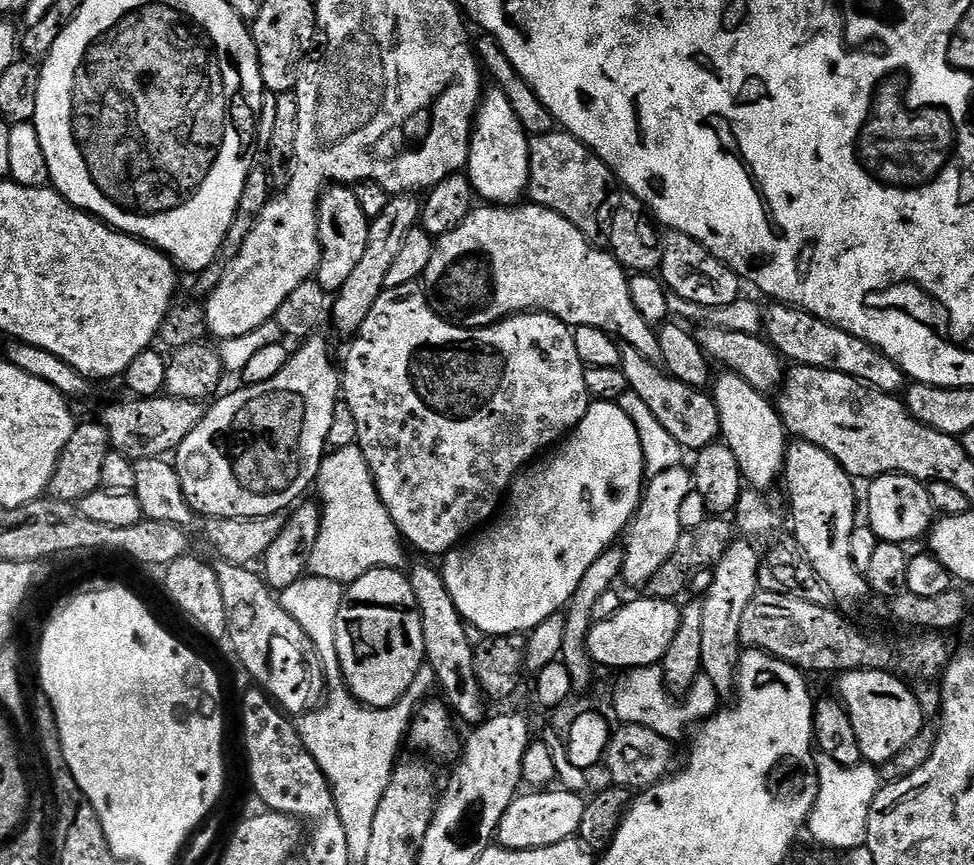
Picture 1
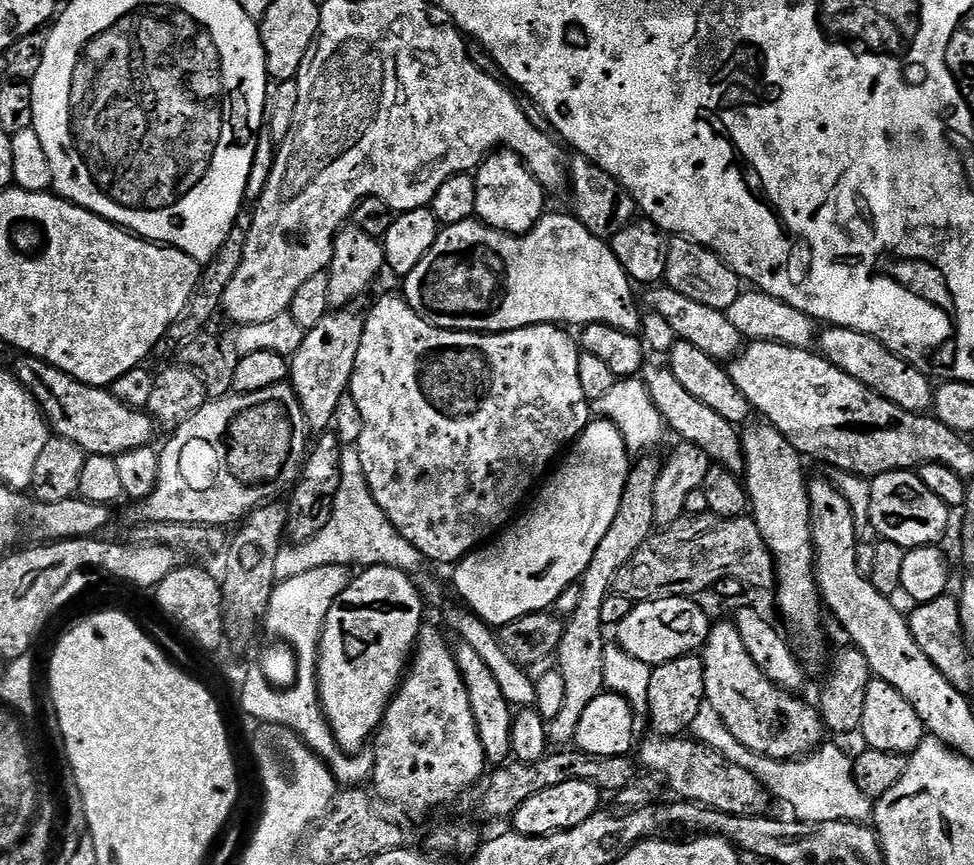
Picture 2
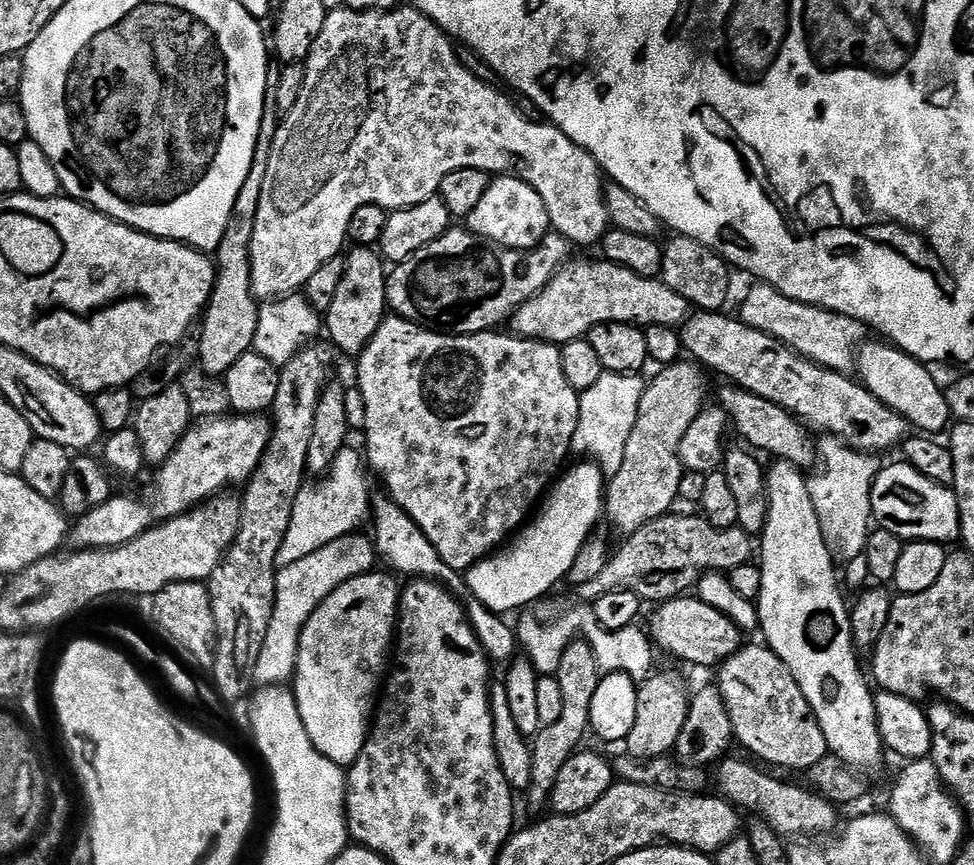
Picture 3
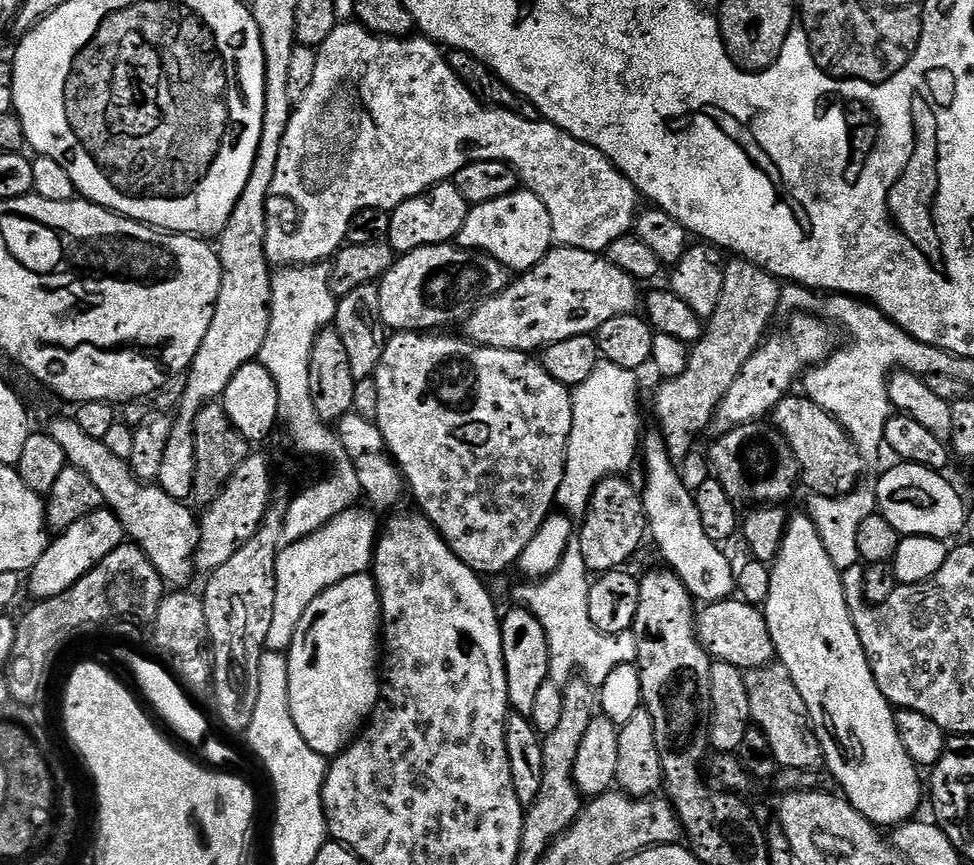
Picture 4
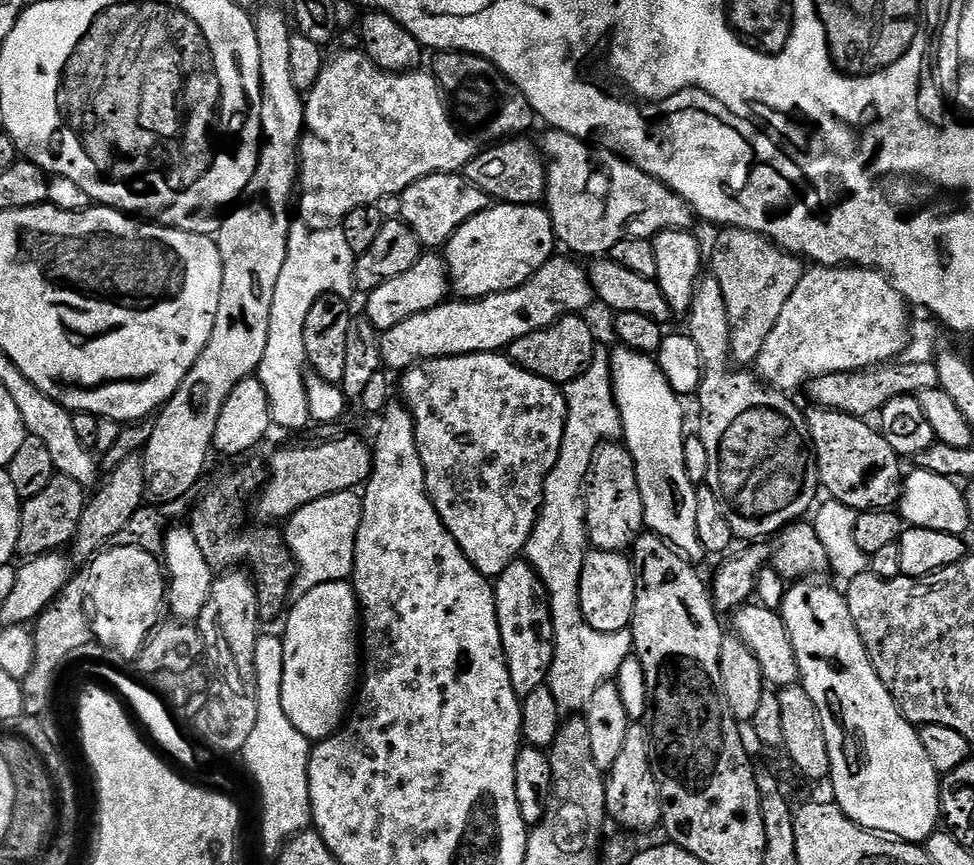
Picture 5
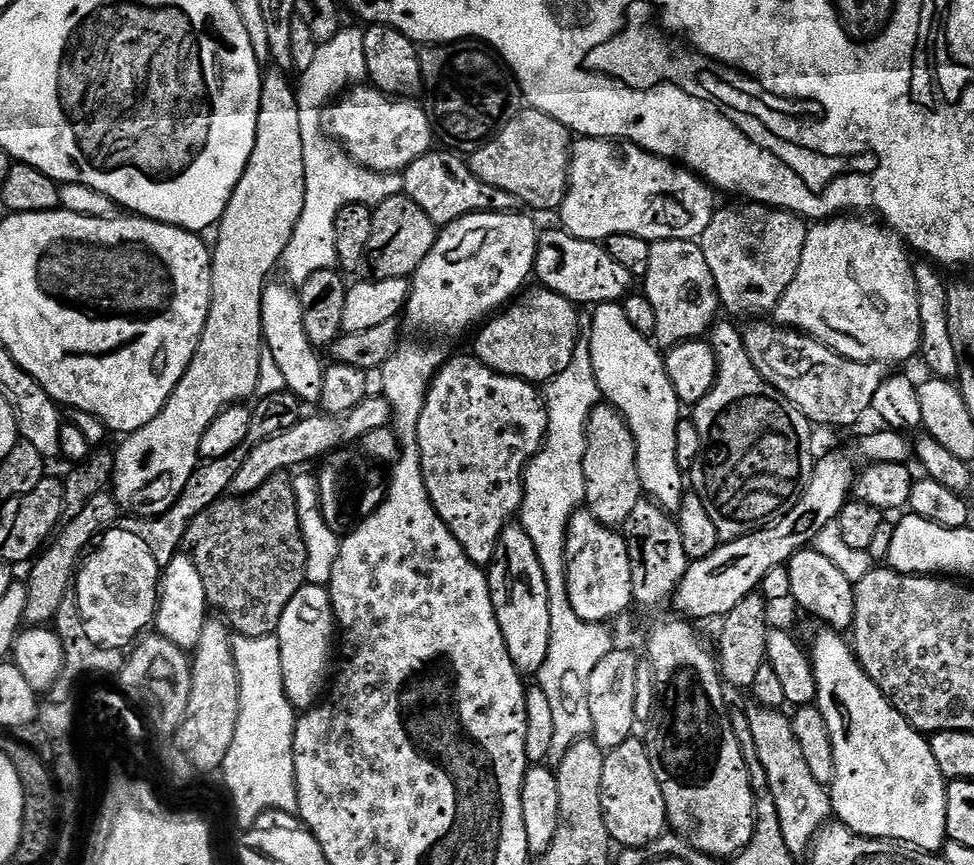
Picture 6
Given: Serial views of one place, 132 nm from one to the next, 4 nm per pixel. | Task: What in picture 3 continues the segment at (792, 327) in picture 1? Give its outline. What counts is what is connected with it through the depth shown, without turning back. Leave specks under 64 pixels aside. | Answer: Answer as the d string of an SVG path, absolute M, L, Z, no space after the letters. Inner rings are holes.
M864 342L859 345L854 365L855 375L859 383L864 385L864 389L874 394L878 402L894 410L894 414L898 414L917 433L940 434L936 432L942 431L945 427L944 432L949 427L953 414L944 397L942 384L932 377L933 369L921 360L915 360L894 344L868 343Z

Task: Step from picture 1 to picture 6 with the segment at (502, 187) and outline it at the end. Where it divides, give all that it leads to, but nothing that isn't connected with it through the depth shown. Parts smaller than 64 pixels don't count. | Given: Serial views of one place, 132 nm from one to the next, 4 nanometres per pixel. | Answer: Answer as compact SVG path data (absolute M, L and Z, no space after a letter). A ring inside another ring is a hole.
M519 211L472 212L451 221L445 227L448 229L437 235L434 250L410 280L410 312L416 315L418 323L433 328L440 336L460 336L483 316L491 317L495 308L503 309L509 303L507 300L527 282L528 275L533 275L542 235L541 229L536 229L530 217L520 215Z

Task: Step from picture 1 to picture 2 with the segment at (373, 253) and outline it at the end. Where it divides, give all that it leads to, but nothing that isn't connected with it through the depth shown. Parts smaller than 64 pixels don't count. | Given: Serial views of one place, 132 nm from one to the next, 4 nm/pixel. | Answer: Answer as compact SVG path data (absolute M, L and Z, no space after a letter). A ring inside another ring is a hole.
M356 306L329 311L318 326L305 331L302 346L290 358L290 383L313 433L323 433L331 425L338 402L349 391L365 319Z

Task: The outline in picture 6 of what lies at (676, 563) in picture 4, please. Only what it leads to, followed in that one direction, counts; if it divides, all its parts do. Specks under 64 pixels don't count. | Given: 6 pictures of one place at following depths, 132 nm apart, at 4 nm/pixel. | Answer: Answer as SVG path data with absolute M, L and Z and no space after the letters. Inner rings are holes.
M623 303L598 304L593 312L596 313L592 316L590 351L596 381L607 401L624 413L632 427L640 487L660 507L679 509L686 495L684 476L680 473L682 465L676 456L676 432L682 419L682 401L665 357L662 352L660 356L661 349L645 333L637 330L634 322L630 322Z

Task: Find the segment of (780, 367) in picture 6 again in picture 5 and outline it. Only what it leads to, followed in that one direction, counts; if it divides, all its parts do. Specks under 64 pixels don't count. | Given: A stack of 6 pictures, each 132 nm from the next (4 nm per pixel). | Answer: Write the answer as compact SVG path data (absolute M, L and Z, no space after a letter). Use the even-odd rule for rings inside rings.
M896 362L891 366L880 366L875 370L861 370L858 372L835 372L829 376L817 376L806 384L806 393L813 401L813 405L836 412L848 412L852 418L868 418L868 415L879 413L890 398L895 396L916 396L926 390L939 388L938 370L933 362Z

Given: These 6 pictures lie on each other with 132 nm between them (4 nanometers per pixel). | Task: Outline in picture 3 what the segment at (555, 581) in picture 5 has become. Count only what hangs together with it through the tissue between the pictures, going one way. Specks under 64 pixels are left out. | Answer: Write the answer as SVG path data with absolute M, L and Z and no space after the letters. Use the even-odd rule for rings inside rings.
M605 372L590 390L580 393L580 413L572 439L572 452L581 452L584 455L581 457L591 458L604 470L620 464L622 454L626 454L626 438L630 438L634 418L638 418L638 402L642 402L645 387L643 375ZM572 608L569 612L561 614L557 620L549 624L543 624L536 616L524 616L520 625L515 625L515 637L523 655L533 664L540 676L555 676L560 669L562 654L566 646L581 636L594 650L596 664L600 667L601 673L624 672L635 682L643 682L652 675L652 652L654 645L647 635L639 632L639 627L623 628L617 632L606 630L596 620L595 611L584 608Z

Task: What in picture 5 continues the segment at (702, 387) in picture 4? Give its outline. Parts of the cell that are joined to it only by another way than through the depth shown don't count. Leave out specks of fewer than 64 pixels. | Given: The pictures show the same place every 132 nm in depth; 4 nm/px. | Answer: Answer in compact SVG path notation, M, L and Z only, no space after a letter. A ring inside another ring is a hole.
M725 227L717 232L720 233L716 236L712 256L710 252L710 272L718 278L722 298L726 298L732 347L730 356L737 365L752 366L758 354L762 354L762 345L766 338L770 338L770 330L774 330L774 322L778 322L782 306L786 306L798 282L802 282L806 264L801 257L785 252L760 232Z

